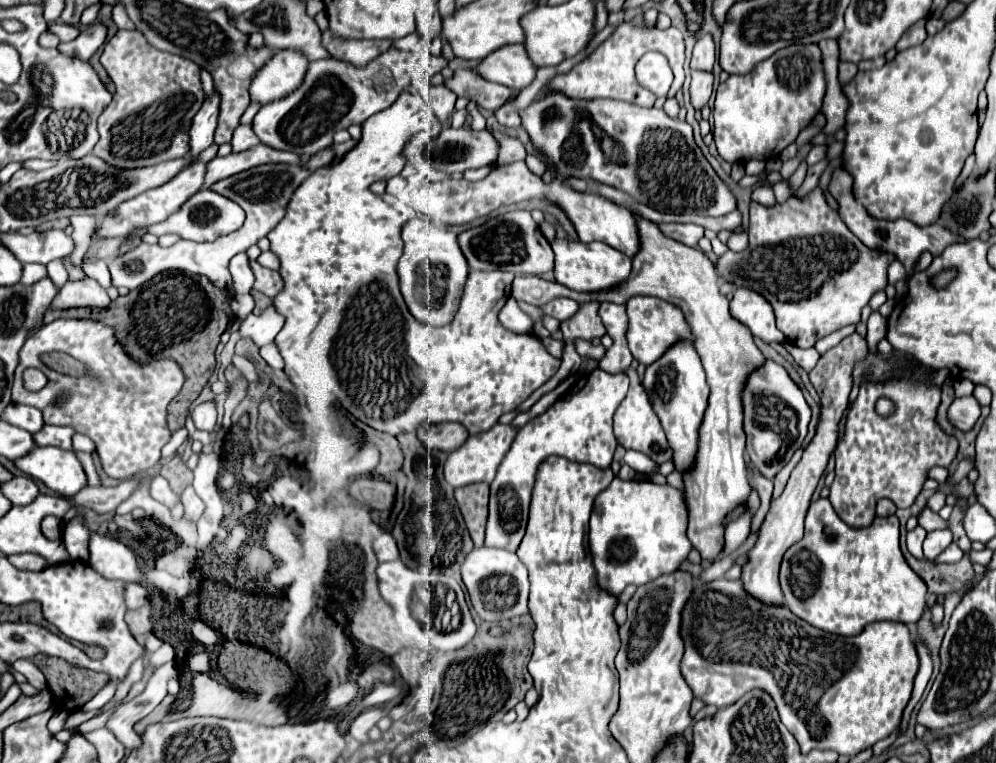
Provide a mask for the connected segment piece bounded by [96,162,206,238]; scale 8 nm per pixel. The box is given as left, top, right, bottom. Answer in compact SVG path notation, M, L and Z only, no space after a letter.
M196 162L196 164L188 166L186 170L178 172L178 174L176 174L170 182L166 182L164 186L146 190L144 194L140 194L140 196L136 196L136 198L132 198L132 200L122 202L122 204L116 208L116 216L106 216L106 218L98 224L96 234L98 234L98 236L104 236L104 238L124 236L124 234L130 234L132 230L138 230L138 228L144 228L144 226L152 226L152 224L164 222L170 214L174 214L176 210L180 210L180 206L182 206L192 194L196 194L198 190L204 188L204 174L206 174L206 164L204 164L204 162Z

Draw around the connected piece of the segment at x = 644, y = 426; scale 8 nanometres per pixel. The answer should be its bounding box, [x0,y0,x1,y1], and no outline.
[614,370,672,464]

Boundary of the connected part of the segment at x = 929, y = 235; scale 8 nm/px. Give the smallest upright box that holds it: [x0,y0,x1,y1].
[828,168,960,274]

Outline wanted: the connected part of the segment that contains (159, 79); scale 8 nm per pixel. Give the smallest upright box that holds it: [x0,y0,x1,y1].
[92,30,204,170]

